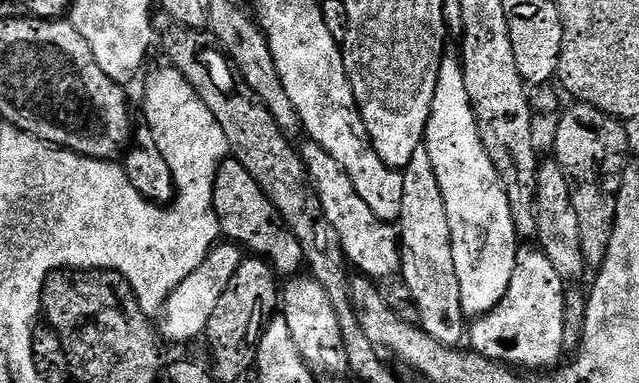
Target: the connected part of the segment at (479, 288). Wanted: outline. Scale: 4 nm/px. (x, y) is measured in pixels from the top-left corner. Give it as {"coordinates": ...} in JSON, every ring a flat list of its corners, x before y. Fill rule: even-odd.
{"coordinates":[[443,58,442,68,438,70,424,146,428,157,432,157,436,181,440,181,444,209,448,209,452,261,456,261,456,277,460,277,462,310,470,317,484,316,499,307,510,294,520,240,512,221,512,209,508,209,508,193,504,193,496,165,492,165,480,141,476,117,457,58]]}

